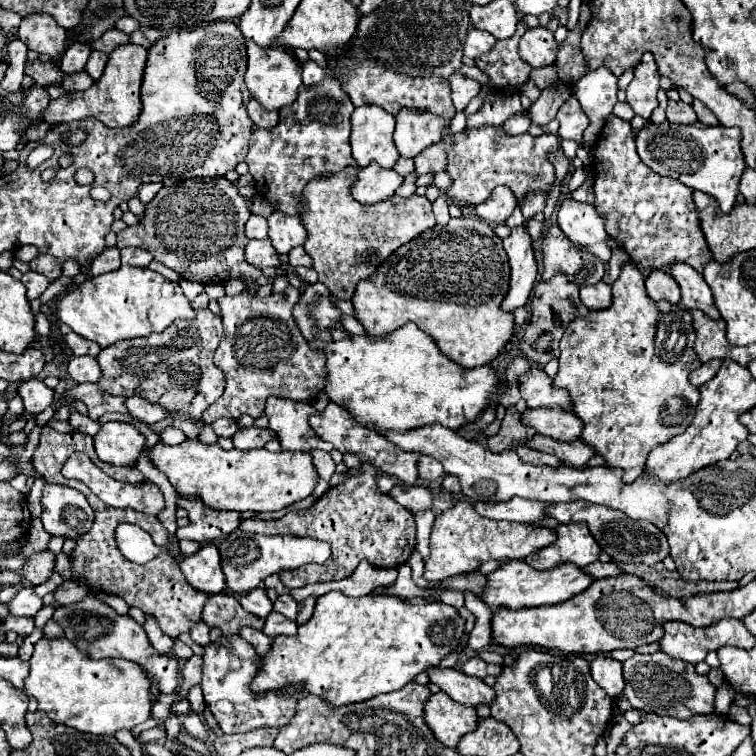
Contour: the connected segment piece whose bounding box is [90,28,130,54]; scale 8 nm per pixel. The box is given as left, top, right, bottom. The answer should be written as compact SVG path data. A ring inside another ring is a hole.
M112 28L112 30L104 32L102 38L94 40L90 46L92 46L94 50L102 50L102 52L110 54L114 48L118 48L118 46L122 46L122 44L128 44L128 42L130 42L130 36L128 36L128 34L118 32L116 28Z

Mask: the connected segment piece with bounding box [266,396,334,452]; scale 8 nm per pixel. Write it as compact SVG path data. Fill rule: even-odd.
M270 396L266 400L266 414L270 418L270 428L278 434L278 440L282 444L282 450L326 450L330 452L334 446L326 444L316 436L316 432L308 424L308 416L314 414L316 408L306 402L296 402L296 400L286 400L278 396Z

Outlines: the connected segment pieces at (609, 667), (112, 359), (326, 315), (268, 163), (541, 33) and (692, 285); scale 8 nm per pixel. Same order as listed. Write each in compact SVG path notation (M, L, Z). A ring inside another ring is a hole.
M598 656L592 664L592 678L594 682L606 690L608 696L616 698L624 692L624 680L622 680L622 664L614 658L606 658L606 656Z
M204 308L204 310L196 310L194 320L176 320L160 334L150 334L146 338L132 338L132 340L116 342L110 348L102 350L96 358L102 368L102 376L98 380L98 386L104 392L114 394L114 396L128 398L130 394L138 394L150 402L162 404L170 412L178 412L178 418L194 416L196 420L200 420L202 412L210 404L214 404L224 392L224 374L212 362L214 350L218 348L222 336L224 336L222 318L214 316L208 308Z
M320 282L308 284L300 294L298 304L294 306L294 320L310 344L314 352L324 352L326 344L330 344L332 330L342 326L342 312L332 302L332 294Z
M326 76L316 86L302 86L298 90L298 100L280 110L280 122L272 130L256 128L252 132L252 146L246 156L250 174L254 178L256 192L268 202L274 210L280 210L288 216L300 216L302 210L302 192L304 186L326 174L340 172L346 166L358 168L350 152L350 114L354 104L338 80Z
M530 28L520 40L520 58L528 62L532 68L542 68L550 66L556 58L558 44L554 40L554 32L548 28Z
M674 264L670 268L670 274L674 276L674 280L678 282L680 290L682 290L682 304L690 310L698 308L704 314L708 314L714 320L722 320L718 308L714 306L712 300L712 290L708 288L708 284L704 282L702 274L694 272L694 268L686 266L686 264Z

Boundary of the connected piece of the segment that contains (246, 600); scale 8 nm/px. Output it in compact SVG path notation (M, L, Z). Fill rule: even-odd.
M254 588L254 592L246 592L240 596L240 604L244 610L248 610L250 614L258 616L258 618L266 618L272 610L272 600L266 596L264 588Z

